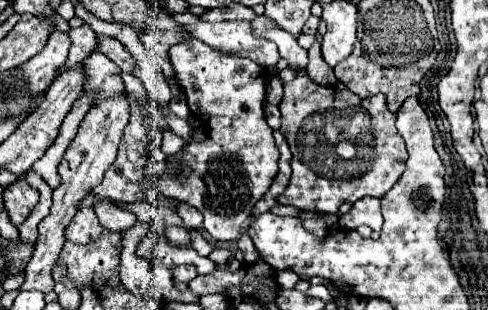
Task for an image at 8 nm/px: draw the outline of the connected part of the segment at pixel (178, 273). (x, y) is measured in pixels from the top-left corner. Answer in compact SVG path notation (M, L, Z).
M177 266L177 268L173 268L173 280L175 280L175 282L189 284L195 276L197 276L195 266Z

